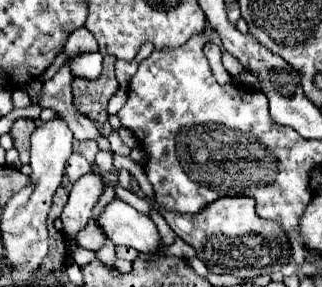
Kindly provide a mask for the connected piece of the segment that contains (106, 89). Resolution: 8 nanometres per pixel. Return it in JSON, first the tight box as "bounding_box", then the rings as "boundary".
{"bounding_box":[72,70,118,124],"boundary":[[[112,70],[102,72],[96,80],[86,78],[74,78],[72,82],[72,94],[74,94],[74,106],[86,114],[90,120],[102,124],[108,120],[106,104],[116,94],[118,82]]]}

